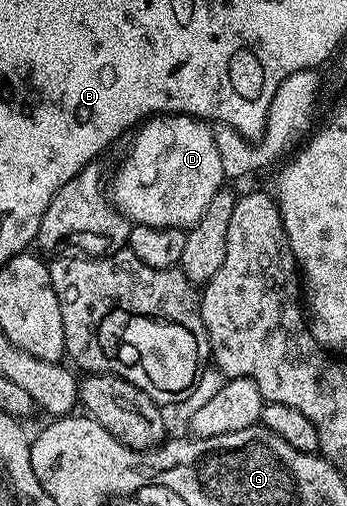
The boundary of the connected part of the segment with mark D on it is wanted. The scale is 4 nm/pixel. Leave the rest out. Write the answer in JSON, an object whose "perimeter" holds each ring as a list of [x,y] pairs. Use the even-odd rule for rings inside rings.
{"perimeter":[[[186,114],[158,115],[144,121],[135,133],[137,134],[125,160],[111,180],[109,194],[112,205],[134,225],[190,229],[201,218],[209,201],[222,189],[225,182],[214,129],[204,119]]]}

